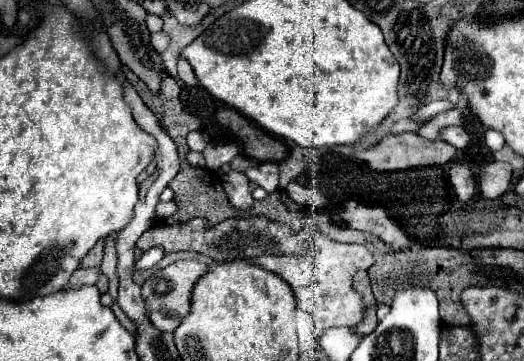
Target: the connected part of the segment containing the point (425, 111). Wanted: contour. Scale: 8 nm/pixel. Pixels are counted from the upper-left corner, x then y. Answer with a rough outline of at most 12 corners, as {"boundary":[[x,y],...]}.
{"boundary":[[447,99],[432,101],[418,109],[413,120],[435,116],[454,106]]}

